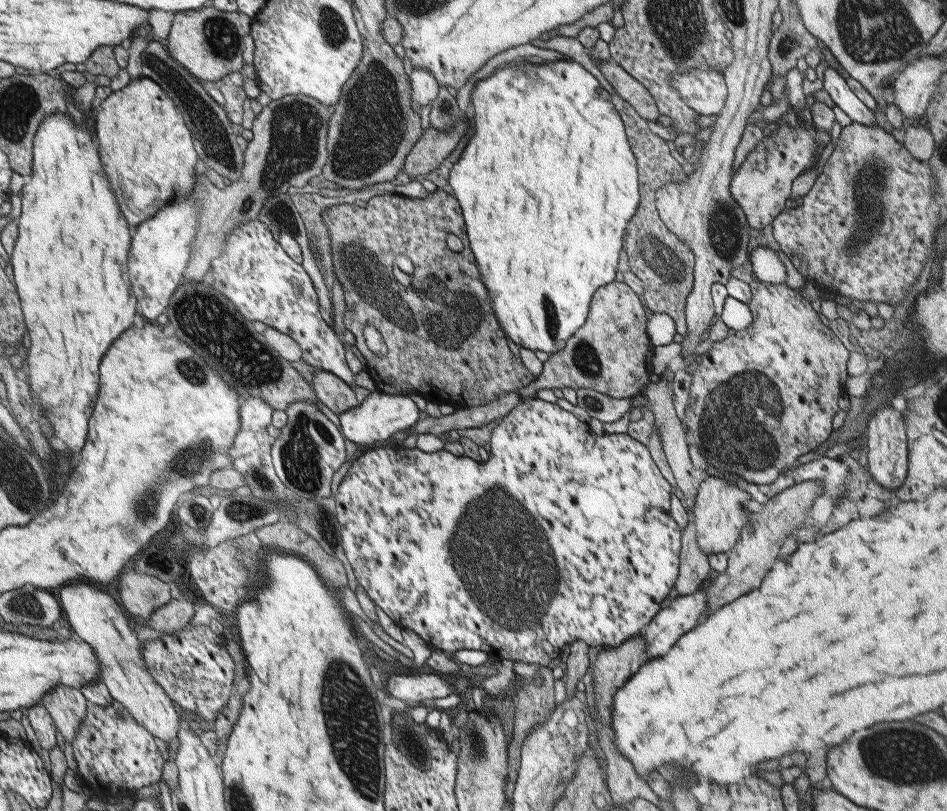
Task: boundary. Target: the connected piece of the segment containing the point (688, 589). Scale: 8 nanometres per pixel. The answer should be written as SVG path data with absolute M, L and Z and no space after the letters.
M692 509L689 513L690 518L682 534L682 563L676 587L678 595L695 593L703 581L710 578L712 572L708 555L700 550L696 540L696 523Z

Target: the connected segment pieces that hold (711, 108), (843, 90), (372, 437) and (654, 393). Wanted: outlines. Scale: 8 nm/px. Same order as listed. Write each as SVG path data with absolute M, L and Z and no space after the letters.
M692 69L690 73L678 73L671 78L671 84L684 102L702 116L719 114L727 104L725 78L715 71Z
M828 66L824 71L823 89L852 120L863 125L876 126L874 111L870 110L848 86L838 72Z
M371 392L360 406L351 408L340 416L341 430L345 437L352 442L363 445L367 448L378 442L378 440L388 440L400 432L415 426L422 416L422 412L416 403L408 395L386 394L384 392Z
M660 378L660 380L654 384L652 388L647 388L645 393L646 398L648 398L648 406L651 408L651 411L655 416L655 426L657 427L657 432L661 438L663 451L667 456L667 461L671 466L673 476L675 477L679 494L694 503L694 499L696 499L696 492L699 487L698 484L694 484L694 476L692 476L695 466L692 464L692 459L690 458L689 453L691 441L688 439L688 430L686 429L686 426L684 426L682 417L676 412L674 406L674 391L671 387L671 382L669 385L668 379Z

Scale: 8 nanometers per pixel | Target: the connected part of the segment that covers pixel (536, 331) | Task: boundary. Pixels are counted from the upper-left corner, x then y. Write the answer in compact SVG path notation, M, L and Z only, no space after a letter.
M518 60L497 70L498 72L494 71L489 77L477 82L471 92L476 134L472 136L460 159L452 167L449 182L463 209L465 224L468 227L467 237L471 240L472 248L476 248L476 260L480 260L480 268L484 268L484 280L488 280L488 288L492 288L492 300L496 300L494 312L500 312L501 326L518 347L522 346L531 351L542 350L552 355L564 350L570 336L574 336L574 332L586 322L596 290L616 280L622 236L630 219L636 214L640 202L638 166L630 150L625 124L622 124L619 112L610 100L602 98L600 82L578 62Z

